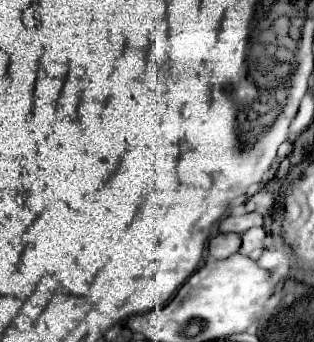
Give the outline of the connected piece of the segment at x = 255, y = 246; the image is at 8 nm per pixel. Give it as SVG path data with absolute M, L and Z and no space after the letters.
M252 227L242 235L242 245L238 249L240 255L246 255L250 259L258 259L262 255L262 241L266 237L266 231L262 227Z

